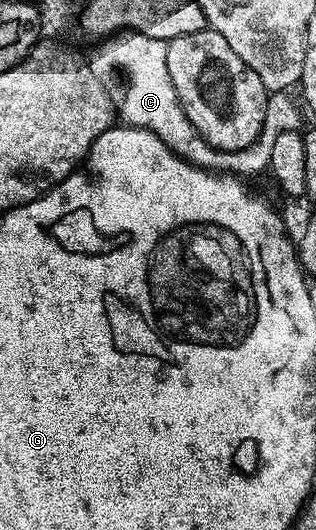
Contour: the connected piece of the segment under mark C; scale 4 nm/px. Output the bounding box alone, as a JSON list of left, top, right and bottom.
[99,33,299,176]

